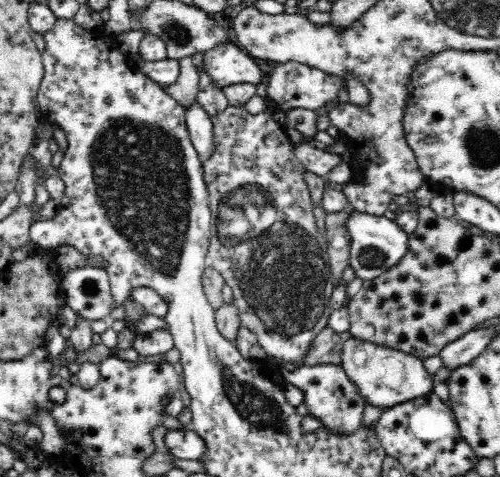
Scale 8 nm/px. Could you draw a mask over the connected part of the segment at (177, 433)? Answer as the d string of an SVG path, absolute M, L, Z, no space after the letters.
M189 427L167 429L163 442L173 457L183 460L196 460L201 454L205 454L205 443Z

